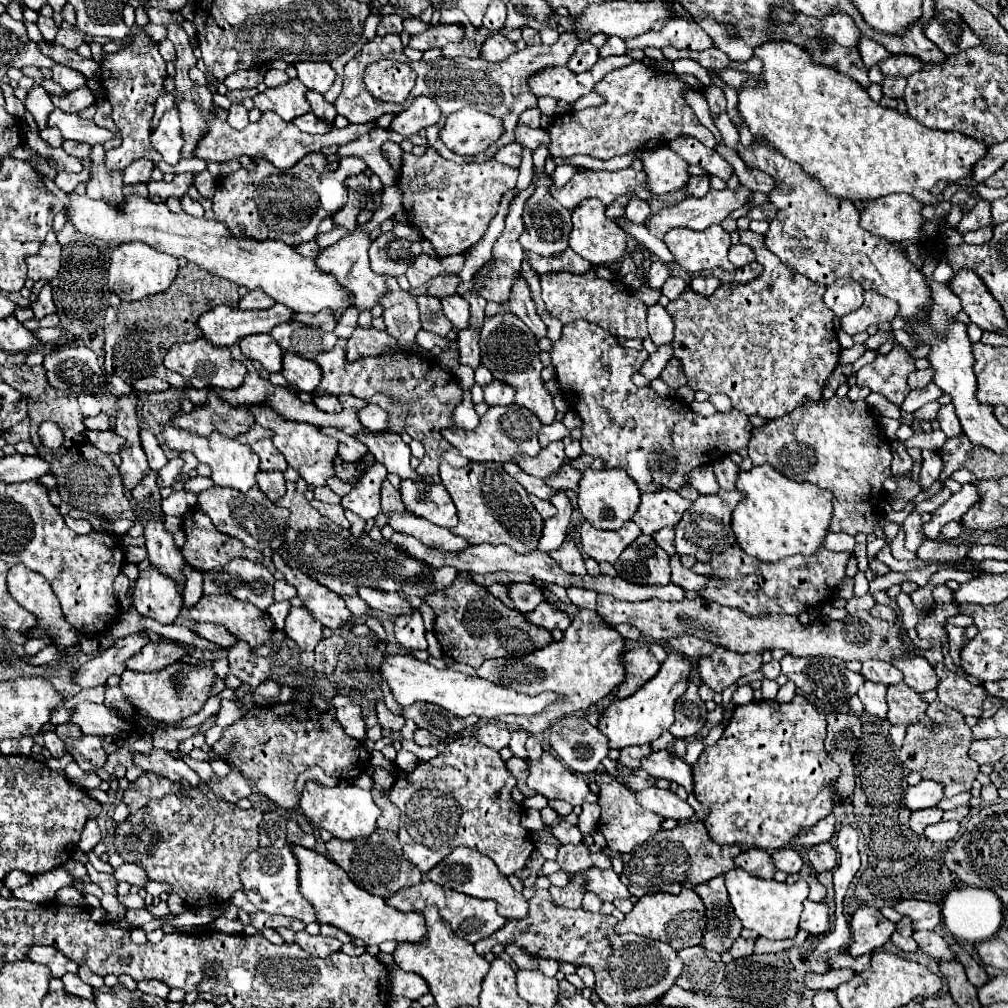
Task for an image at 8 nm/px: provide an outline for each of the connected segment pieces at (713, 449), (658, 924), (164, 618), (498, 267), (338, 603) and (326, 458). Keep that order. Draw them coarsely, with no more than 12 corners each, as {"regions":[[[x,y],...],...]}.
{"regions":[[[589,321],[551,351],[583,453],[641,491],[745,447],[741,411],[701,417],[637,387],[645,349]],[[693,889],[649,893],[615,927],[665,941],[701,945],[705,905]],[[157,567],[139,573],[133,605],[143,617],[173,623],[183,597]],[[535,187],[513,199],[493,259],[475,273],[477,293],[505,303],[521,269],[521,213]],[[273,553],[273,565],[295,585],[297,595],[317,619],[329,629],[339,629],[349,621],[345,601],[287,565]],[[249,407],[313,487],[335,477],[337,441],[319,427]]]}

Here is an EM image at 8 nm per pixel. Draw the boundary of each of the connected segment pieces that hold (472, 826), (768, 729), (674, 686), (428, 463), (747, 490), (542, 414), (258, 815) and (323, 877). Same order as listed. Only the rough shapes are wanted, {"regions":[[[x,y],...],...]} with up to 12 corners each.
{"regions":[[[465,735],[395,773],[405,857],[459,845],[507,877],[535,849],[497,751]],[[735,707],[693,767],[717,843],[789,845],[841,801],[825,715]],[[671,651],[599,719],[609,747],[645,745],[675,721],[695,665]],[[417,353],[315,359],[315,395],[351,393],[389,415],[383,433],[425,447],[419,475],[463,457],[441,431],[463,391]],[[741,469],[731,529],[773,563],[821,547],[831,493]],[[511,311],[485,317],[481,365],[543,425],[555,419],[541,349]],[[205,783],[127,815],[113,847],[189,907],[243,889],[263,811]],[[289,845],[319,923],[365,945],[421,941],[425,921]]]}

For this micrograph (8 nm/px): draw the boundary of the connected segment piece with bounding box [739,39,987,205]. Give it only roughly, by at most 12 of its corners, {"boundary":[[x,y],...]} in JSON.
{"boundary":[[799,45],[755,49],[753,137],[849,201],[965,179],[987,147],[875,103]]}

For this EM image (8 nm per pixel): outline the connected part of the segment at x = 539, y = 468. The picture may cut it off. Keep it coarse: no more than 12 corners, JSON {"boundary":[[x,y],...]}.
{"boundary":[[561,441],[535,457],[519,453],[515,463],[527,475],[547,479],[565,465]]}

